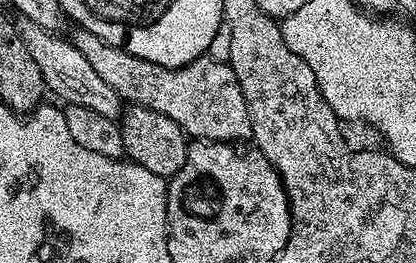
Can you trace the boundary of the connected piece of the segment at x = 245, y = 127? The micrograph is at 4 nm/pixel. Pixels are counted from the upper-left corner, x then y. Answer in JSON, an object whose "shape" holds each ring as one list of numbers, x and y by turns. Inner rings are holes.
{"shape":[[78,28,76,32,71,37,73,45,83,53,83,59,91,63,96,74,111,86,111,91,121,96,122,102,142,105,159,111,159,115,167,115,167,119,175,119,189,139,241,143,244,137,252,138,249,112,228,60,216,61,213,55,202,55,183,67,172,69,111,47,111,43,86,29]]}

